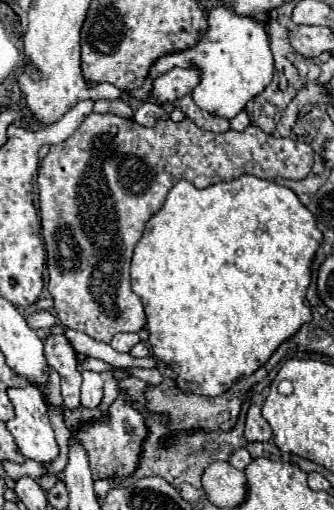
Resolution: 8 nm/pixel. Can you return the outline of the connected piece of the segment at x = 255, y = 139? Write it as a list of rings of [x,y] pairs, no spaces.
[[[91,113],[69,139],[59,145],[51,145],[47,157],[41,161],[37,175],[39,211],[47,247],[49,293],[55,299],[59,321],[65,327],[83,331],[103,343],[109,343],[115,333],[137,333],[143,329],[143,303],[131,291],[129,263],[133,249],[143,235],[145,223],[161,209],[169,189],[177,181],[185,179],[195,187],[205,189],[221,181],[233,181],[241,175],[253,175],[259,179],[305,179],[311,167],[313,149],[309,145],[293,139],[277,139],[263,133],[255,125],[249,125],[243,133],[229,129],[215,135],[199,129],[189,119],[183,119],[181,123],[161,119],[153,127],[143,127],[133,119]]]

